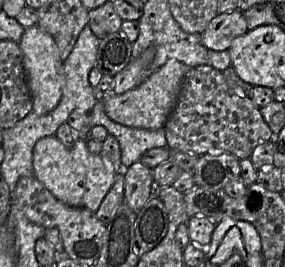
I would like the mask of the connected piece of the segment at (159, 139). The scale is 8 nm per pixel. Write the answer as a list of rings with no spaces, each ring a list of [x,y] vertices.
[[[97,101],[89,116],[92,126],[105,127],[108,133],[118,140],[123,168],[140,161],[146,151],[167,146],[164,128],[147,130],[121,125],[109,118],[103,101]]]

